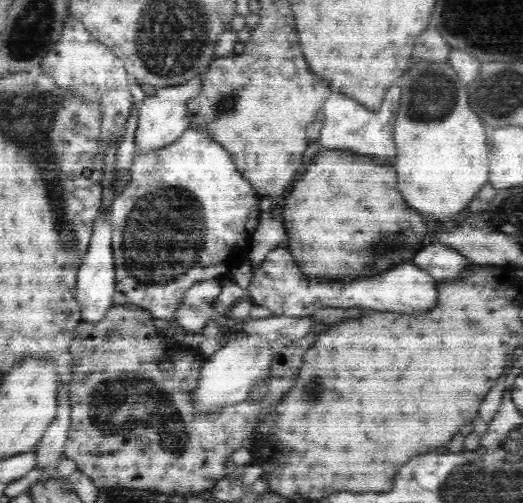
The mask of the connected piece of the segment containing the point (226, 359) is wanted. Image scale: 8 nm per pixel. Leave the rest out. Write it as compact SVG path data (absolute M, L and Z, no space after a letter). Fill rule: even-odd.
M238 337L236 341L222 345L222 349L215 351L208 357L200 373L199 387L194 391L194 404L199 411L206 413L216 411L218 407L234 403L247 403L248 395L256 383L267 384L270 375L272 351L270 343L264 337Z

